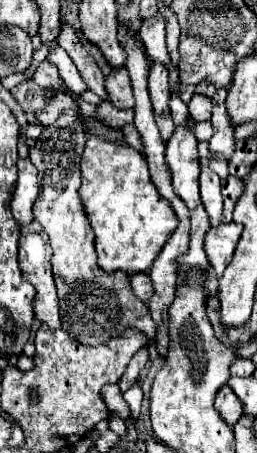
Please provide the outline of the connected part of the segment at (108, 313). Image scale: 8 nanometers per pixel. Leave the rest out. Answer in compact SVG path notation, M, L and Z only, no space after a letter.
M74 110L66 112L62 118L58 118L50 128L46 128L38 142L30 148L30 160L38 170L38 184L40 184L40 194L32 206L34 218L42 224L44 232L48 234L50 246L54 250L52 256L52 272L54 272L54 282L58 288L58 298L60 298L60 318L62 318L62 328L72 334L72 338L80 340L82 344L88 346L98 346L102 342L108 342L110 338L120 336L126 328L138 328L144 332L150 340L154 340L154 320L146 308L144 302L140 302L130 288L130 278L126 274L104 274L96 262L96 250L94 250L94 232L90 224L86 222L86 214L82 210L82 202L78 198L78 188L80 188L80 154L86 142L86 132L84 126Z

